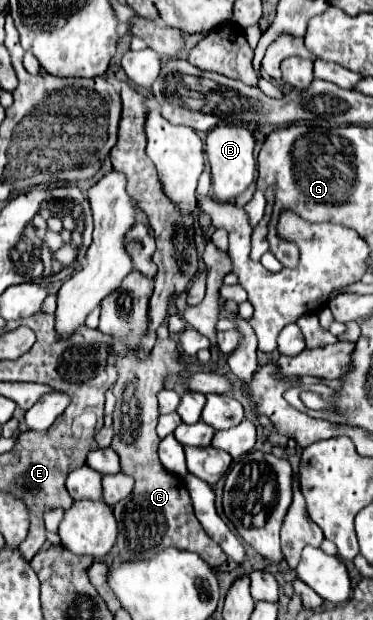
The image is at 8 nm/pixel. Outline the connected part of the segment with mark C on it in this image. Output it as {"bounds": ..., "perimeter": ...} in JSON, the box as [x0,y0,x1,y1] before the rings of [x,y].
{"bounds":[111,339,227,567],"perimeter":[[[173,339],[157,341],[155,349],[151,351],[151,357],[147,357],[147,361],[139,361],[139,363],[141,365],[135,365],[135,361],[119,361],[119,381],[115,381],[115,385],[113,385],[117,405],[115,405],[115,411],[113,411],[113,431],[115,431],[115,435],[113,435],[113,441],[111,441],[111,449],[121,457],[121,471],[135,479],[133,493],[113,507],[113,515],[119,523],[119,537],[117,537],[119,557],[123,561],[125,559],[143,559],[143,557],[153,557],[161,549],[175,547],[175,549],[183,549],[183,551],[193,551],[205,563],[209,563],[211,567],[219,567],[227,561],[227,555],[203,531],[201,523],[193,515],[193,507],[191,507],[189,493],[185,489],[185,481],[181,477],[173,475],[173,473],[167,473],[163,469],[159,457],[157,457],[157,445],[161,441],[157,431],[155,431],[157,417],[159,417],[157,393],[163,389],[163,381],[169,373],[173,373],[173,375],[183,373],[183,363],[179,361],[179,353],[177,353],[177,343]]]}

